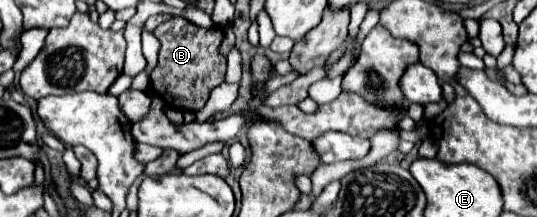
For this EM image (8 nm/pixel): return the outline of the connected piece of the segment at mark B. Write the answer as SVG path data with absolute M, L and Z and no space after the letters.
M171 18L155 28L155 36L161 42L157 66L151 72L153 90L171 106L179 110L201 110L215 86L225 80L227 58L219 52L223 42L221 28L199 28L183 18Z

